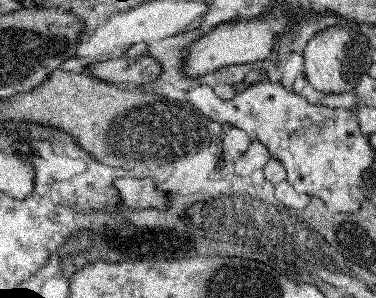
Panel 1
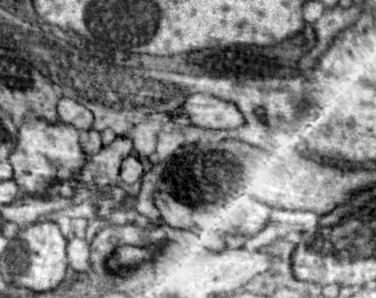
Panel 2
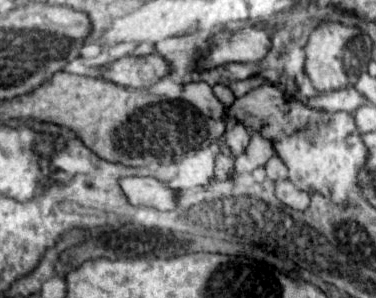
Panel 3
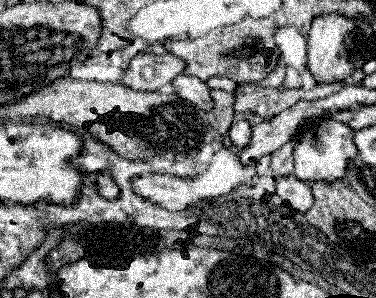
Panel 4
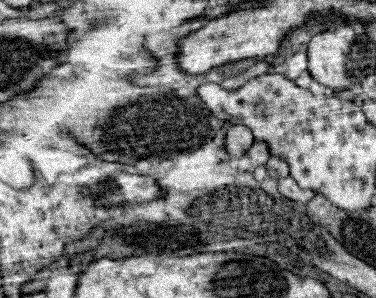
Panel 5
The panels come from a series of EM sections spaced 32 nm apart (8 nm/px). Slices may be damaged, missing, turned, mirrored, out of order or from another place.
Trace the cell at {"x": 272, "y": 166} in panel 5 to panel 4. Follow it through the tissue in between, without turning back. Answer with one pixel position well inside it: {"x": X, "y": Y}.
{"x": 282, "y": 163}

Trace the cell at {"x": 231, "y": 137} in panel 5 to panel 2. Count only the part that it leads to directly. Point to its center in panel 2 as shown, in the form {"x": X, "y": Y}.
{"x": 131, "y": 169}

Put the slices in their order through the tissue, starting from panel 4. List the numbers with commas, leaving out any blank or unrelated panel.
4, 2, 3, 1, 5

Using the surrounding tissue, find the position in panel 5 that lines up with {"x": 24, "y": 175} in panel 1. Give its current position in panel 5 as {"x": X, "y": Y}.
{"x": 27, "y": 167}

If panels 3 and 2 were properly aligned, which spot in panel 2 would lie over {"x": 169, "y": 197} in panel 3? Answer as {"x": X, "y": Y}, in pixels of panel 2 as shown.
{"x": 199, "y": 107}

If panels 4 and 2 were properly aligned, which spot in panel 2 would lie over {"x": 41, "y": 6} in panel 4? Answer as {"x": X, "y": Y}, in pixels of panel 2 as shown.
{"x": 346, "y": 281}

